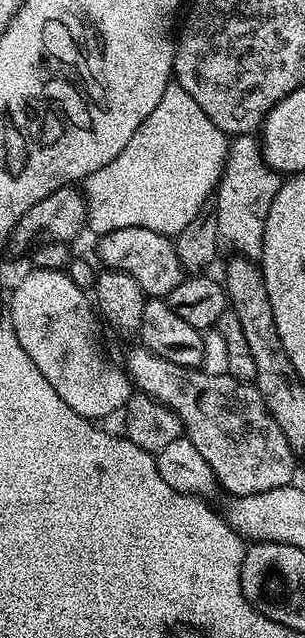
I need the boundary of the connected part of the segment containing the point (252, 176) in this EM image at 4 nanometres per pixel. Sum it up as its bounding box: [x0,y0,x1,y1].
[215,135,282,262]

